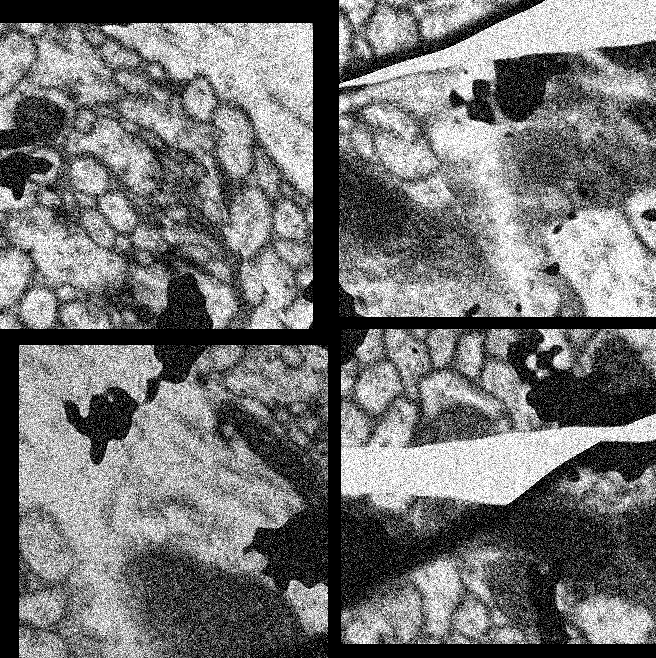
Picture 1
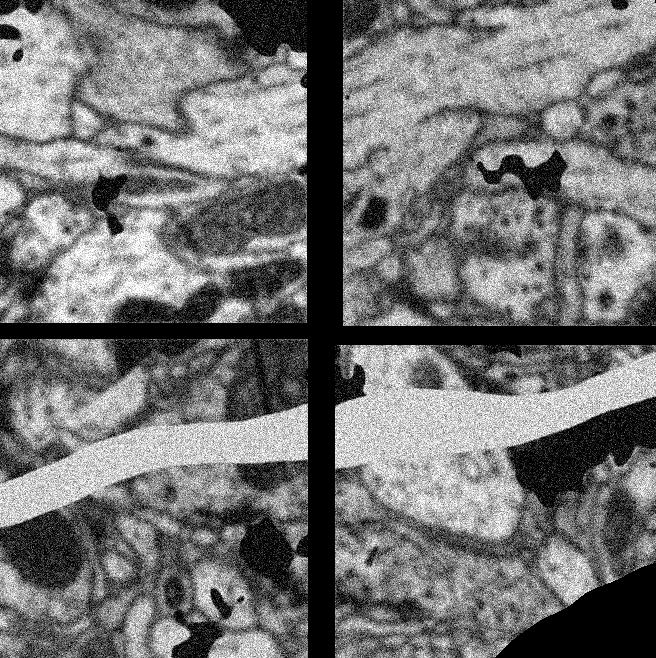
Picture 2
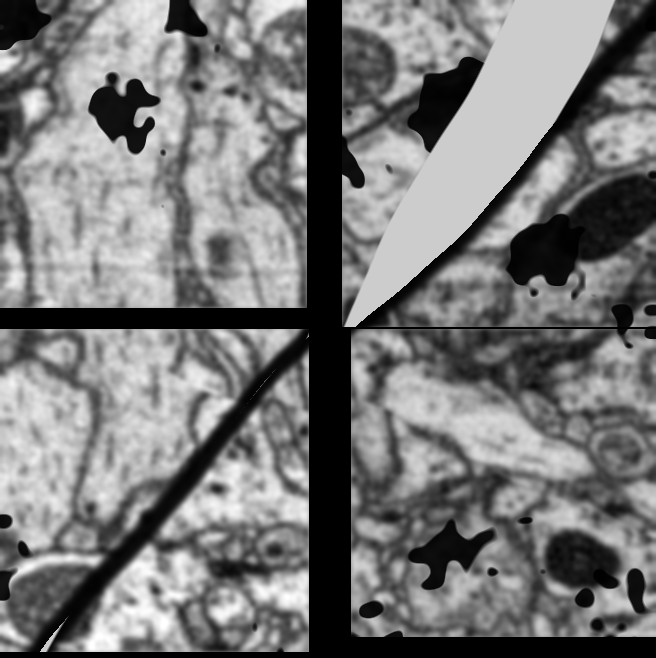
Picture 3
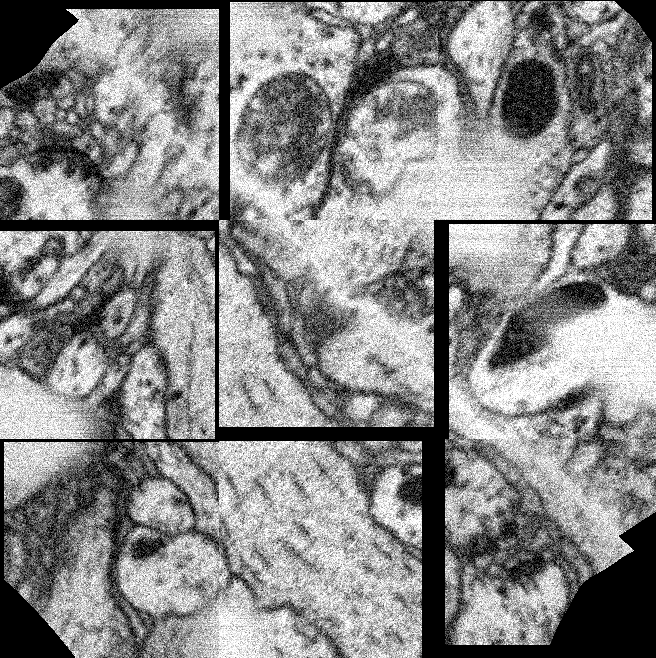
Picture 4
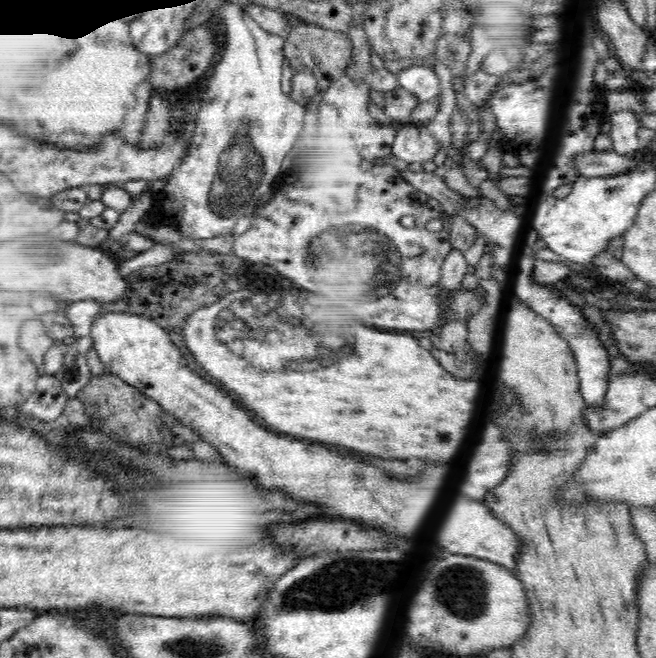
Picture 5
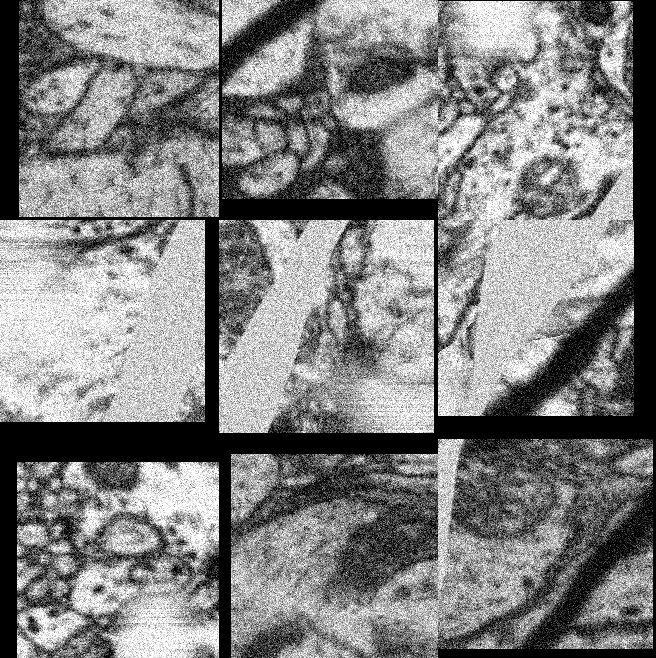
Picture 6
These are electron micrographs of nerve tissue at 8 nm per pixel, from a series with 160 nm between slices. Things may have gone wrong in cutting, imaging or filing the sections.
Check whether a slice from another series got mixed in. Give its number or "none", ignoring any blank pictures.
1

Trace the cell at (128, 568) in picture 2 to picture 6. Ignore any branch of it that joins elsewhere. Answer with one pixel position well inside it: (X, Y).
(264, 182)

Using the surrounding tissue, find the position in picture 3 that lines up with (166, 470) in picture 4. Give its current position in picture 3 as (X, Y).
(2, 179)

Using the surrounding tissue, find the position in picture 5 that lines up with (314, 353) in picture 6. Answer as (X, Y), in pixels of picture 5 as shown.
(216, 205)

